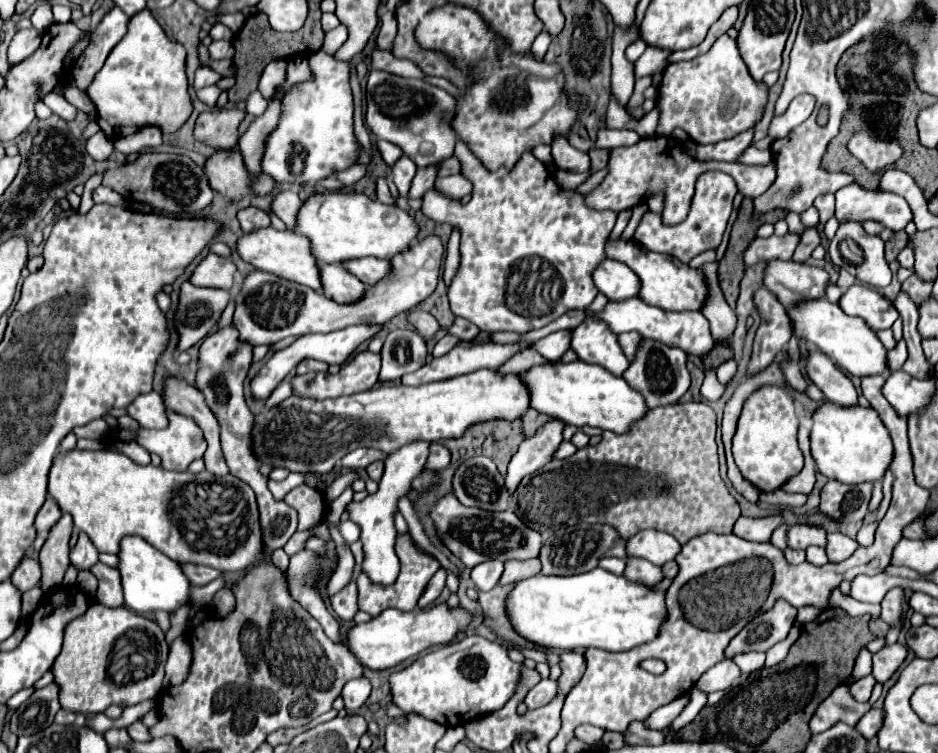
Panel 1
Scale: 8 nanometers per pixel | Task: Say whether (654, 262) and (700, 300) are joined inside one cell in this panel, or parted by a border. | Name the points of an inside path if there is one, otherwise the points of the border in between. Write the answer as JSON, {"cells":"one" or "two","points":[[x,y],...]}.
{"cells":"one","points":[[680,277],[693,279],[700,297]]}

